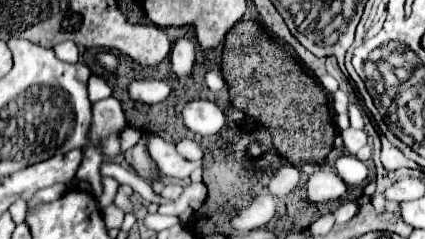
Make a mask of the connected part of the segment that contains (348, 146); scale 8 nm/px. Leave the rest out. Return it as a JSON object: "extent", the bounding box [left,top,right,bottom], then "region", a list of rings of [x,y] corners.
{"extent":[341,128,367,154],"region":[[[345,128],[341,130],[341,138],[345,144],[345,150],[349,154],[355,154],[361,146],[367,144],[367,134],[363,130],[355,130],[355,128]]]}

